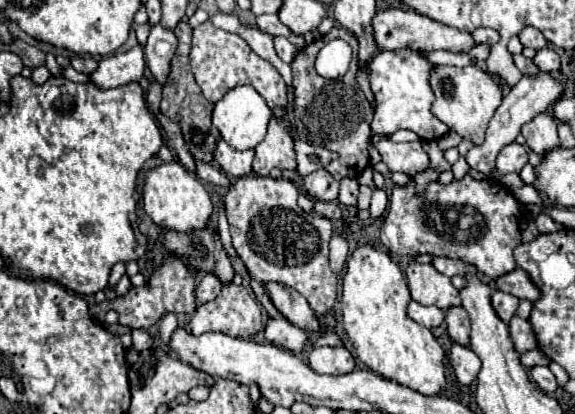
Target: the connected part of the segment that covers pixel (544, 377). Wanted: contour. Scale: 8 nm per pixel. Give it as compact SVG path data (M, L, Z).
M533 366L531 368L531 376L533 376L533 380L537 382L537 386L543 392L555 392L557 390L555 376L553 376L553 372L547 366Z

